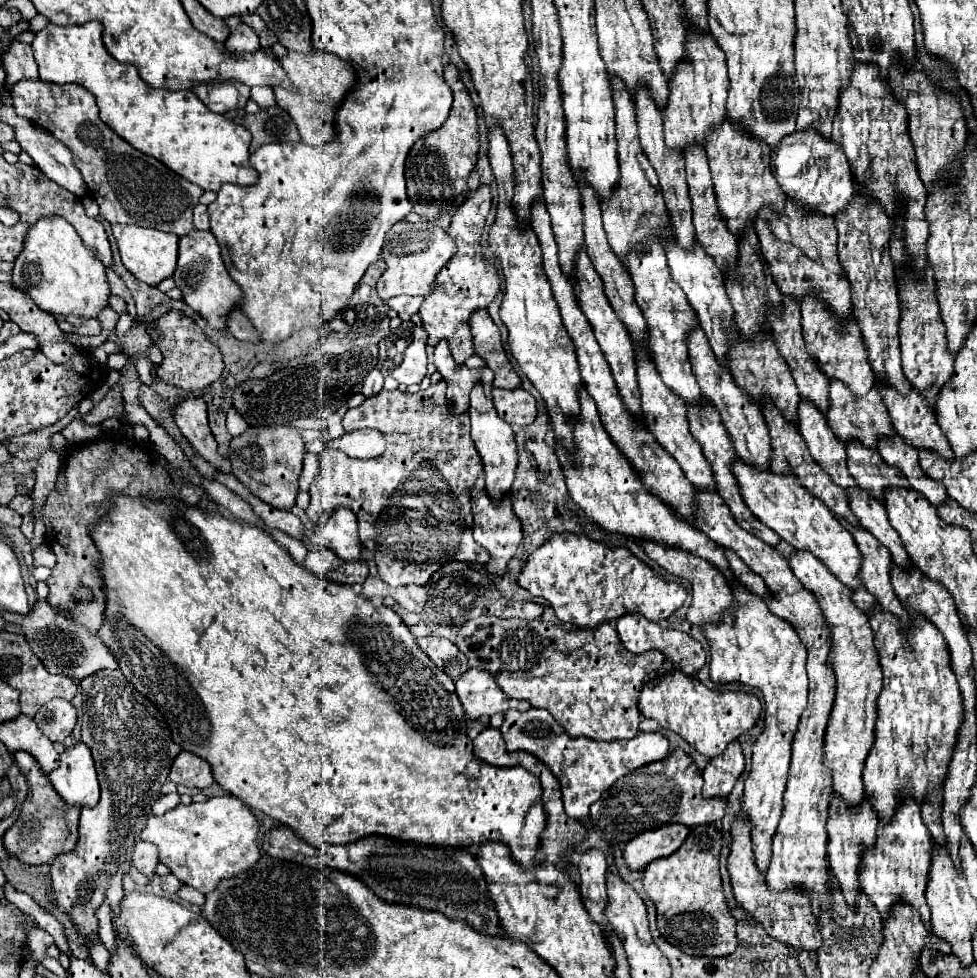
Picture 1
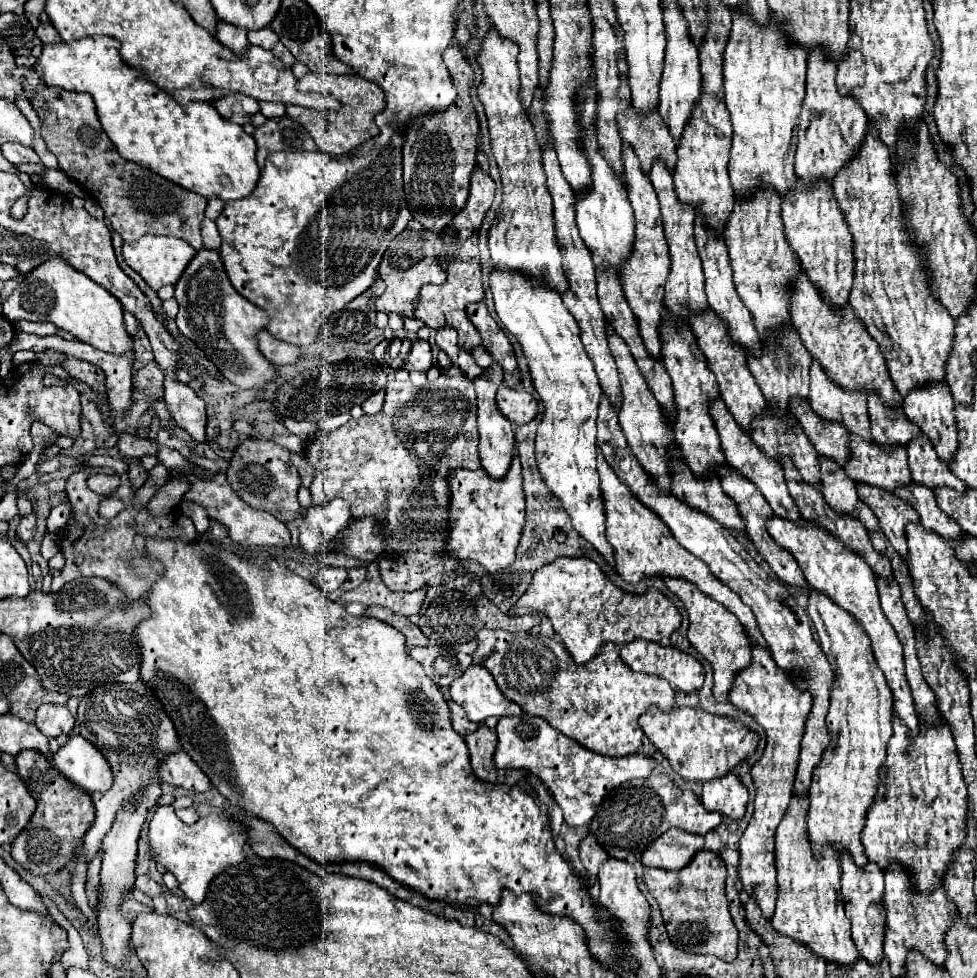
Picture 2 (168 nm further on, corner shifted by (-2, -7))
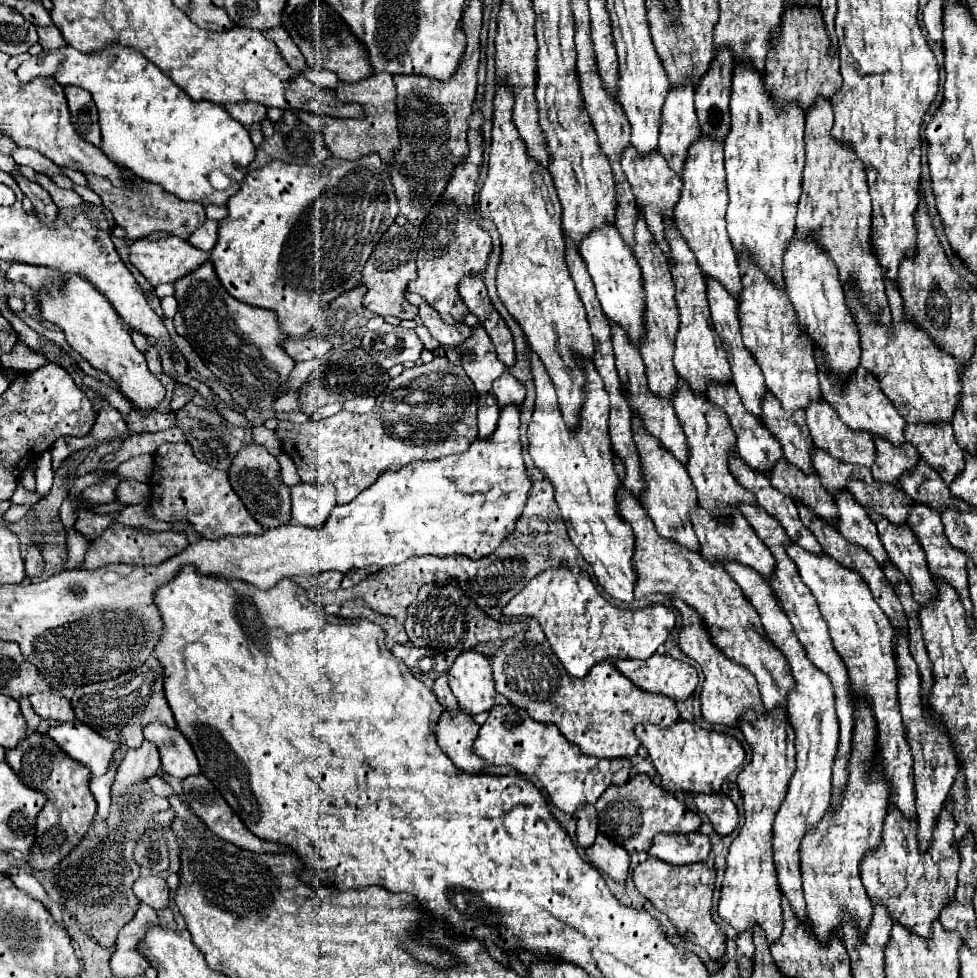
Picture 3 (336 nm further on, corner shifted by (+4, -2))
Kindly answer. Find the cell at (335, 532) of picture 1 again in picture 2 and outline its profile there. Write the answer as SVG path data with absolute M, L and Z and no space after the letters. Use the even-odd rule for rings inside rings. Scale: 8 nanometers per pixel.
M331 500L323 506L311 506L305 510L305 520L299 528L299 548L305 554L317 554L321 552L323 544L329 540L337 540L341 534L341 528L349 524L351 512L345 500Z

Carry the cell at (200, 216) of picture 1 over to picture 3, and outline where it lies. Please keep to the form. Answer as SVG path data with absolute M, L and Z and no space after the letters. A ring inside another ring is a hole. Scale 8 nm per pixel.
M205 221L191 237L189 241L193 243L193 247L197 249L203 249L203 251L211 251L217 243L217 229L219 229L219 223L217 221Z

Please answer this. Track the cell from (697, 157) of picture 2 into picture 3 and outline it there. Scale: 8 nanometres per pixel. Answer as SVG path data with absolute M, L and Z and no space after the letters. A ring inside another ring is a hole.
M699 137L697 143L691 145L689 157L685 161L683 169L683 189L681 189L681 199L675 205L675 223L683 239L687 241L689 249L697 257L697 263L701 267L701 273L705 279L715 279L719 281L727 293L731 293L733 299L741 299L741 275L735 259L735 251L731 247L731 241L727 239L727 229L725 229L725 209L727 209L727 185L725 185L725 167L723 167L723 143L713 141L709 137Z

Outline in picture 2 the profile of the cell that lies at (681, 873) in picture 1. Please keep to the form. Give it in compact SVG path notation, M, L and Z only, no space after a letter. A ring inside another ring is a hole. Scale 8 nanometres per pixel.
M711 850L697 852L697 856L693 856L693 860L677 872L645 870L643 882L661 908L669 940L675 944L675 948L689 954L713 954L725 962L733 962L737 958L737 928L731 920L727 898L725 898L725 862L721 860L719 854Z

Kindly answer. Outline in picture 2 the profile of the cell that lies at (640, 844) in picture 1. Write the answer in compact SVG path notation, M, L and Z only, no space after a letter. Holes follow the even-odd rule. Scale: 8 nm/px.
M673 828L661 834L643 854L641 864L645 868L663 868L663 870L681 870L695 852L703 850L703 836L693 836L691 832L681 832Z

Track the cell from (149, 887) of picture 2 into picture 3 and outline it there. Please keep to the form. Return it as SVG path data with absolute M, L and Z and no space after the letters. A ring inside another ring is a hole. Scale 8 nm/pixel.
M151 875L151 877L141 877L133 885L133 893L141 903L147 903L155 911L165 909L169 903L169 889L163 877Z

